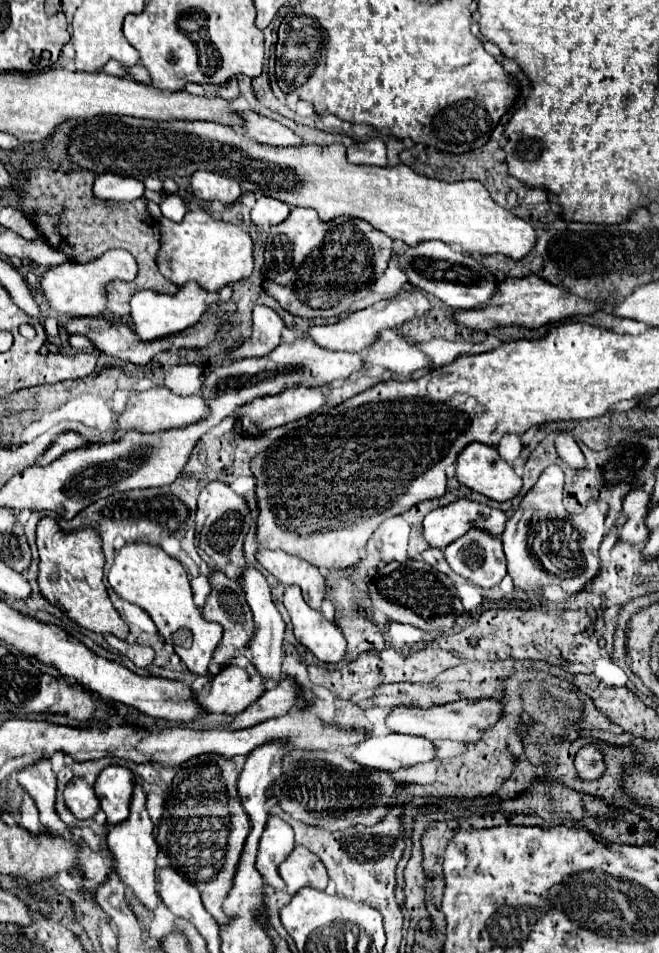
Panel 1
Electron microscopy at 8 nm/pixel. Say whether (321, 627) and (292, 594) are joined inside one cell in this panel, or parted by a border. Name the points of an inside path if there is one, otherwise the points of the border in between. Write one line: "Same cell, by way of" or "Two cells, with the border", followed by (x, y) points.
Same cell, by way of (304, 610)

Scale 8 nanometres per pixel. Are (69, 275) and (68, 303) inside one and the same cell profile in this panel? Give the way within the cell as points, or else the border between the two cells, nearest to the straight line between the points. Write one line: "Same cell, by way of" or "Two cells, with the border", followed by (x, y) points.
Same cell, by way of (74, 303)

